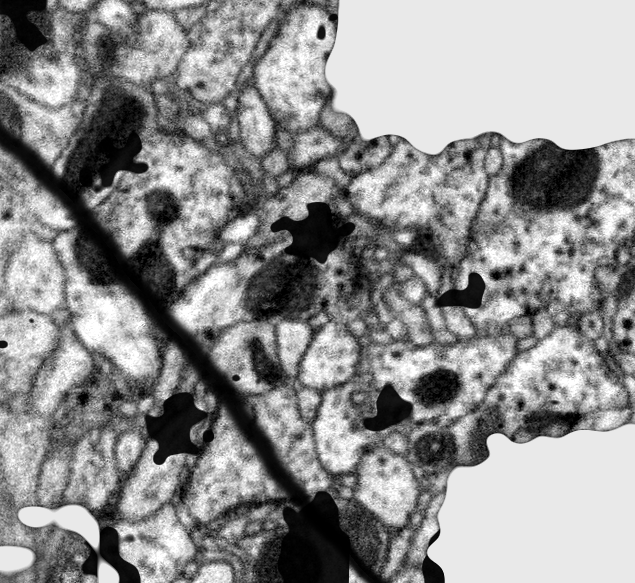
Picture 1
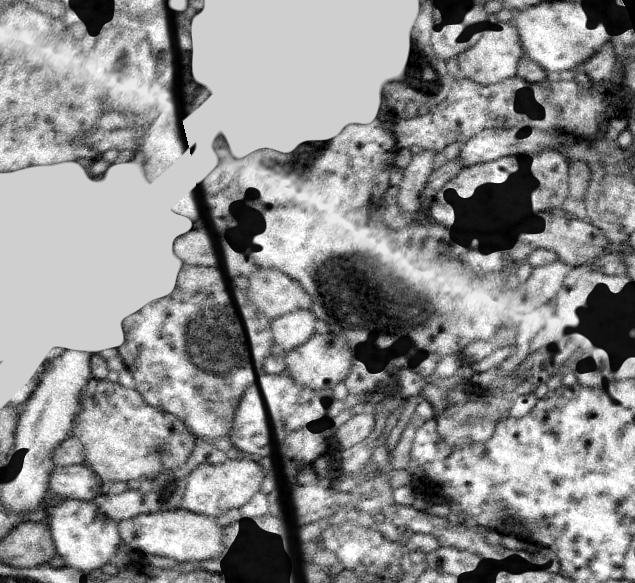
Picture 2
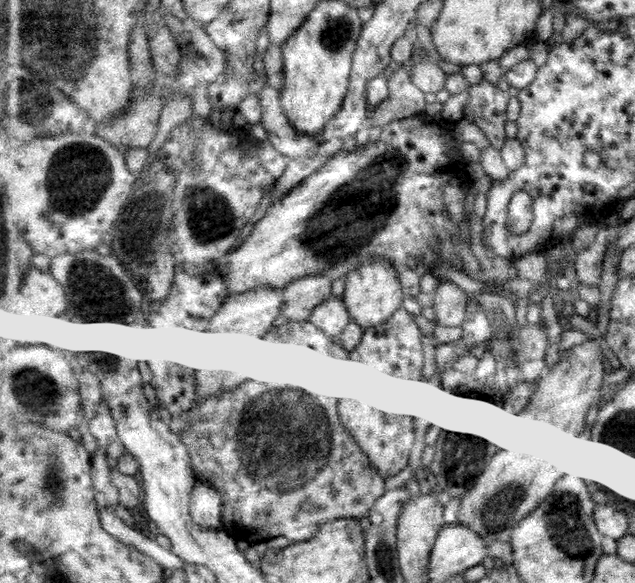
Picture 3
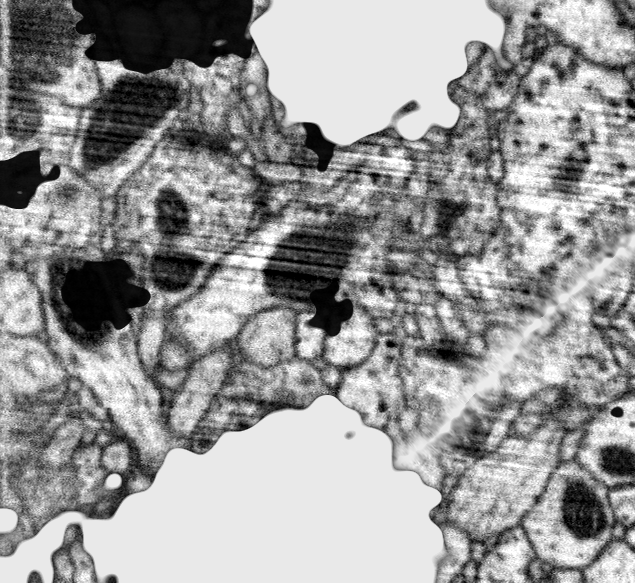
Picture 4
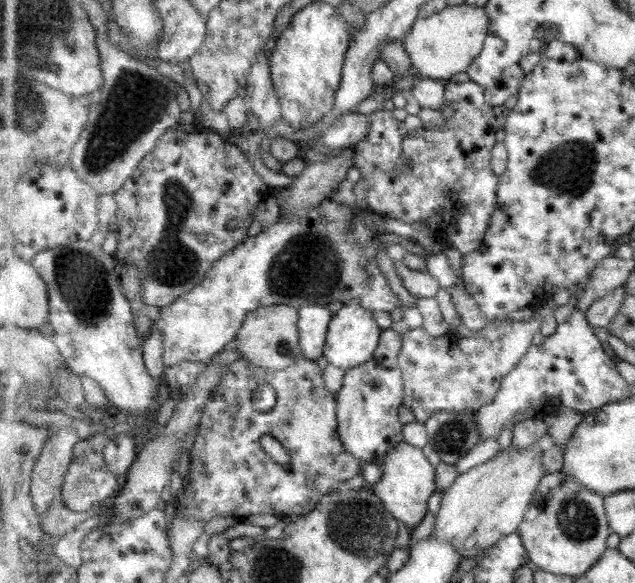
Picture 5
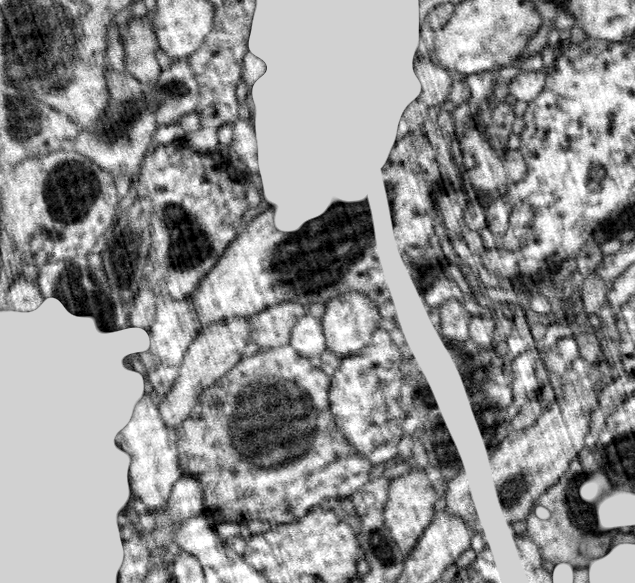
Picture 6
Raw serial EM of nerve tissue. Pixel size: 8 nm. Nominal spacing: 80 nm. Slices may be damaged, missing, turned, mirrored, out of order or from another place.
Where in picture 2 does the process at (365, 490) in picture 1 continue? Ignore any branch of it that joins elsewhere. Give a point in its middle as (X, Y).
(214, 490)

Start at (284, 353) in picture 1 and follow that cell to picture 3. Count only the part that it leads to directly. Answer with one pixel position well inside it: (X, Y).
(331, 317)

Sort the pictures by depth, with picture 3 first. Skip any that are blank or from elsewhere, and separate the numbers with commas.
3, 6, 2, 4, 5, 1

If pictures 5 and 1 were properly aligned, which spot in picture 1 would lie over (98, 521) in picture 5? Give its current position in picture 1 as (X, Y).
(108, 512)

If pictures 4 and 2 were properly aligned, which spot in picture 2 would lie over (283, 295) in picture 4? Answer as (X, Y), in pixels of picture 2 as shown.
(310, 282)

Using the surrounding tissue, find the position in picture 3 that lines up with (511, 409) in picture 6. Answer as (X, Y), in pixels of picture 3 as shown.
(503, 398)

